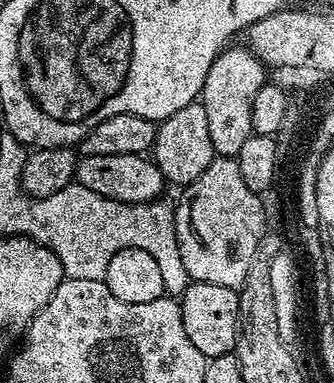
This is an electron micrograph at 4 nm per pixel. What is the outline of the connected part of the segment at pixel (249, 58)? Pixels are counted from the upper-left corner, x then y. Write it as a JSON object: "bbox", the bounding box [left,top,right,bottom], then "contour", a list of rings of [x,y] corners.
{"bbox":[198,47,266,158],"contour":[[[225,47],[224,51],[218,54],[218,58],[214,58],[210,66],[210,74],[206,74],[206,82],[202,86],[198,100],[206,110],[210,142],[217,156],[235,158],[238,150],[242,150],[242,146],[246,143],[246,138],[254,134],[252,131],[254,98],[266,82],[266,76],[264,76],[266,65],[260,57],[253,54],[251,48],[232,47]]]}

